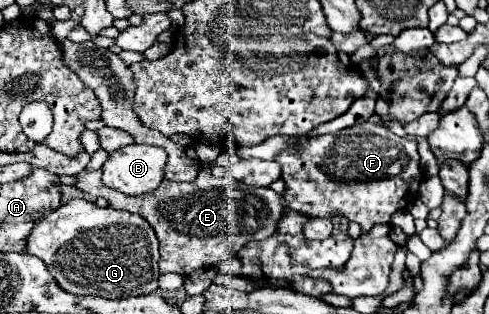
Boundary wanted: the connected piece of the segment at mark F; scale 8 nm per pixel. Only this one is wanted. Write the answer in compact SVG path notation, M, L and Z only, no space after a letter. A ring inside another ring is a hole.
M371 122L337 134L299 138L295 152L281 152L277 160L287 184L283 198L293 210L311 218L341 212L349 222L361 224L363 232L375 224L389 224L395 212L405 210L417 198L423 178L417 144Z

